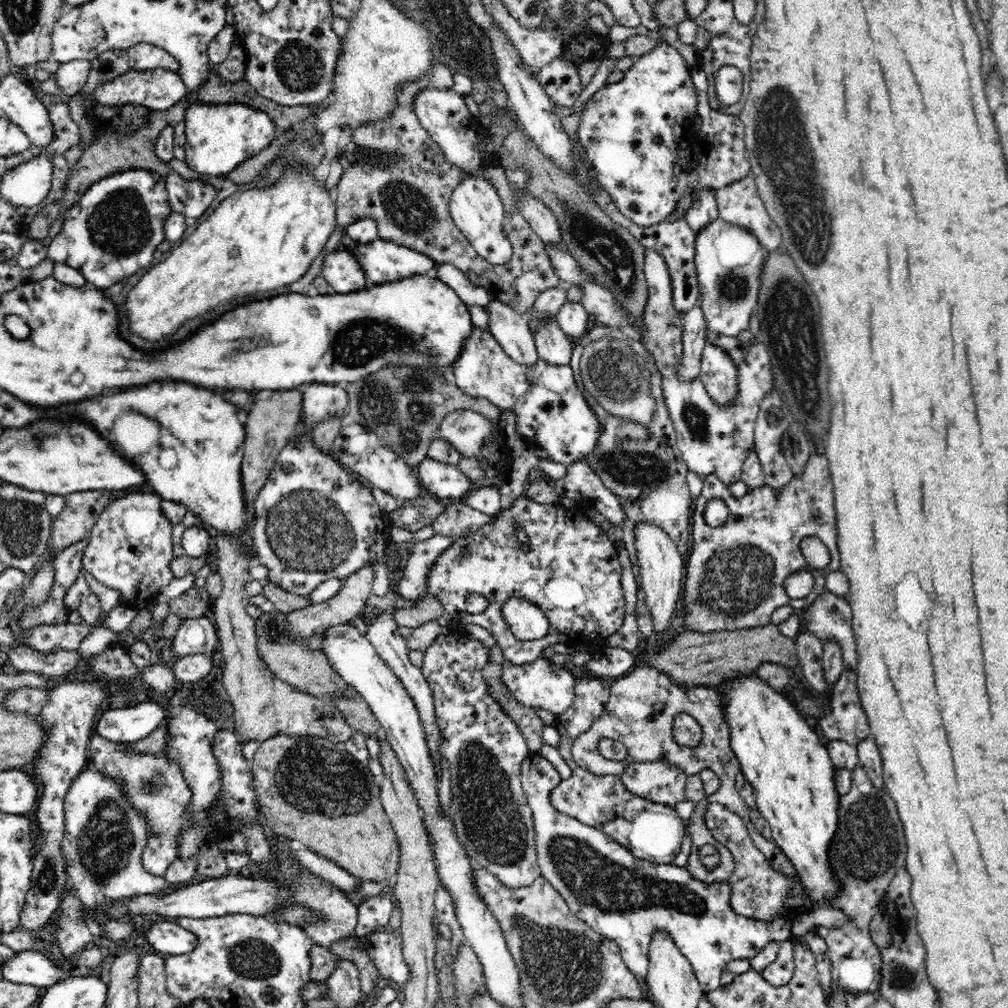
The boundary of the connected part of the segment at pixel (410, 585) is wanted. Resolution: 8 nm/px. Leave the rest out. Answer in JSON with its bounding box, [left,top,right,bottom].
[398,534,453,602]

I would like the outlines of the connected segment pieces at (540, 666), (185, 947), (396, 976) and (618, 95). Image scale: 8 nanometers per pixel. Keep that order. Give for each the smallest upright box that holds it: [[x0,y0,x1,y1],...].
[[501,657,578,715],[144,921,198,956],[359,930,410,987],[578,42,697,228]]

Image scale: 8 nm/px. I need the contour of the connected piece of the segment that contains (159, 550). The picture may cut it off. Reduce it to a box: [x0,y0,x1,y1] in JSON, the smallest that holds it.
[81,492,174,611]

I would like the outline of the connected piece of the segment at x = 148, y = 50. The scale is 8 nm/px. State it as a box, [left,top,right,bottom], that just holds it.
[127,43,179,71]

